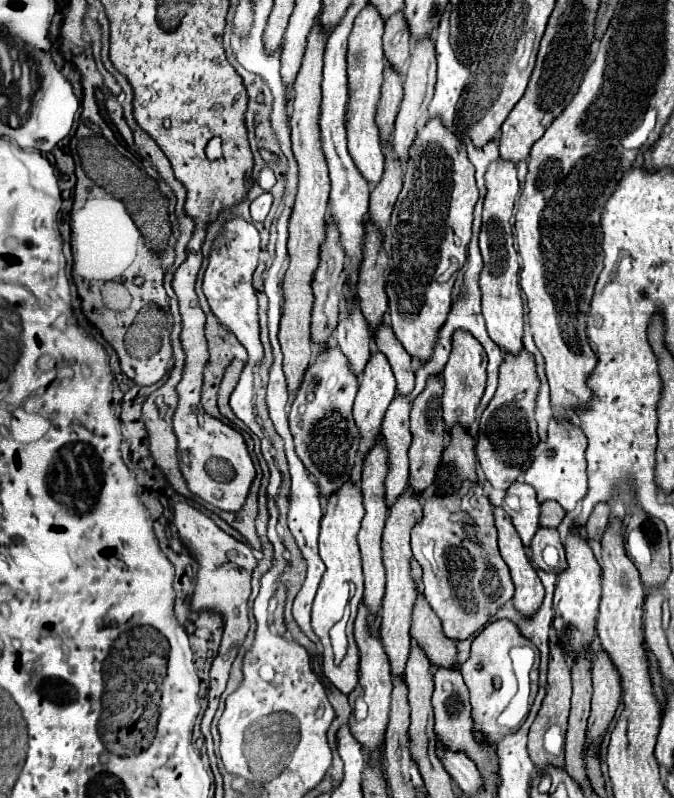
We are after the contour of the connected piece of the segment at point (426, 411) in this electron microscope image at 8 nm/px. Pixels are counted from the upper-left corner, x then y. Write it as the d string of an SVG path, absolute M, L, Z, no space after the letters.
M431 376L423 388L423 392L415 398L413 408L411 408L411 434L413 434L413 444L409 448L409 486L415 488L417 494L421 494L427 486L433 484L435 470L439 466L439 454L441 448L445 446L445 426L443 426L443 416L441 416L441 392L443 384L439 376Z

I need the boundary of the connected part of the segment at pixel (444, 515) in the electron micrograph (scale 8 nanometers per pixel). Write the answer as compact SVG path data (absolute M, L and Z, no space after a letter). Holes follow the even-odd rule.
M465 482L459 492L447 494L447 496L431 496L423 502L423 518L413 526L411 530L411 550L415 560L423 568L423 596L433 608L433 612L441 618L443 632L449 638L469 638L477 630L481 630L501 608L507 600L513 596L513 582L509 576L509 568L503 562L499 548L497 548L497 530L493 524L493 510L489 498L483 494L481 484ZM433 540L435 542L435 562L437 570L429 564L429 560L423 556L423 546Z

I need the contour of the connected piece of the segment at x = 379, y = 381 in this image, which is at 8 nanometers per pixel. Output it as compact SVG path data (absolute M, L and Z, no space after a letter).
M375 350L375 352L371 352L369 362L365 364L365 372L359 378L359 392L357 392L355 406L353 406L353 418L355 418L355 424L357 424L359 432L361 432L361 450L359 450L361 458L373 446L375 438L379 438L381 420L383 420L385 408L389 406L389 400L393 396L395 396L395 376L393 376L393 372L389 368L389 360L387 360L387 356L383 352Z

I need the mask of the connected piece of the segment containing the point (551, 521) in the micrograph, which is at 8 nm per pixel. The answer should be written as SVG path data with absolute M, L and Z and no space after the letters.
M553 500L541 502L541 518L539 518L541 526L557 528L557 524L563 520L563 516L565 516L565 510L561 510L561 504L557 504Z

